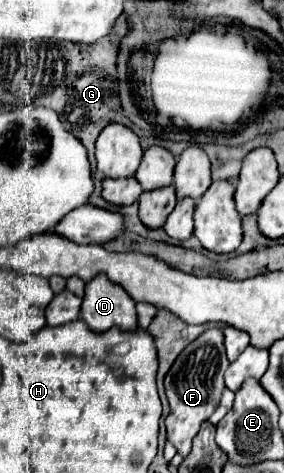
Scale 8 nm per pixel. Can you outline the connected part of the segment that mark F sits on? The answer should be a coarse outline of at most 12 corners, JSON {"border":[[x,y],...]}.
{"border":[[222,330],[200,334],[164,378],[166,438],[182,456],[220,402]]}

